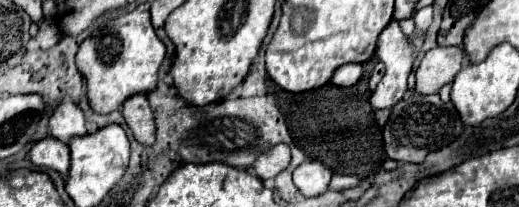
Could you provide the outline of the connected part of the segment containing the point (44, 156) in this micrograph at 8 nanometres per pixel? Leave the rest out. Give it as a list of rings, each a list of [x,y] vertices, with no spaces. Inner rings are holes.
[[[44,138],[30,150],[30,162],[36,168],[56,170],[62,178],[66,178],[70,170],[70,150],[56,138]]]

